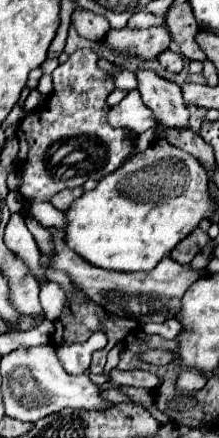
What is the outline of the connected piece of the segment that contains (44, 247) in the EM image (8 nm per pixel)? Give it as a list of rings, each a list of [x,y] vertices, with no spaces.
[[[23,215],[23,219],[25,219],[27,229],[31,231],[31,235],[33,235],[35,241],[37,241],[37,247],[39,247],[39,253],[41,253],[41,259],[39,259],[41,267],[49,267],[49,251],[53,253],[51,233],[49,233],[43,225],[39,225],[39,221],[35,221],[31,215]]]

